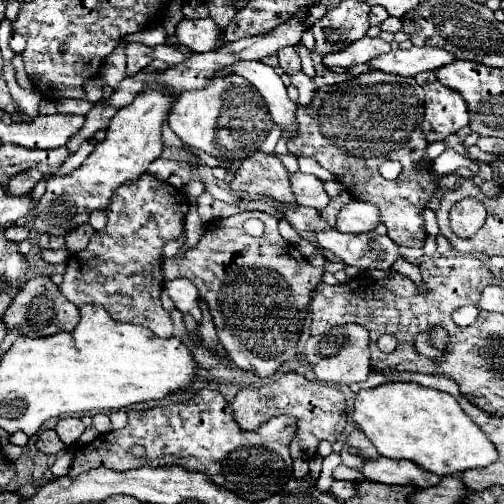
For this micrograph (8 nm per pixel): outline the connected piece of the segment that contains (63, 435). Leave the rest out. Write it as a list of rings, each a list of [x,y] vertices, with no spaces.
[[[61,417],[57,421],[57,427],[55,427],[59,439],[65,443],[65,445],[73,445],[79,441],[81,433],[85,431],[85,425],[79,417]]]

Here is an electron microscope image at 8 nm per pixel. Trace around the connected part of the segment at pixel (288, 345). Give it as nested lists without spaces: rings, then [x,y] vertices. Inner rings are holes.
[[[247,211],[241,215],[233,215],[227,219],[215,219],[205,227],[201,241],[187,249],[183,255],[165,259],[165,280],[187,277],[199,289],[199,296],[213,311],[213,321],[217,327],[217,337],[229,353],[231,361],[257,377],[273,377],[277,369],[295,355],[295,347],[303,329],[303,321],[307,317],[309,293],[321,281],[323,267],[313,267],[295,245],[285,241],[277,229],[279,221],[263,211]],[[251,217],[257,217],[265,223],[265,231],[261,237],[251,237],[245,233],[243,223]]]

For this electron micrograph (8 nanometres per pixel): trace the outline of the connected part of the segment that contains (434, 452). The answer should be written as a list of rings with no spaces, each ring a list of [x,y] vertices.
[[[389,381],[373,389],[361,389],[355,395],[351,417],[383,457],[409,459],[437,475],[487,467],[497,459],[493,443],[463,413],[453,395],[419,383]]]

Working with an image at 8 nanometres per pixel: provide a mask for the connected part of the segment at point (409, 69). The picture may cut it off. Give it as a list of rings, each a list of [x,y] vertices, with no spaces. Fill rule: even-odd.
[[[411,47],[411,49],[397,49],[385,55],[377,55],[377,59],[371,59],[367,65],[371,69],[379,69],[393,75],[405,75],[415,77],[423,71],[435,71],[437,67],[443,67],[451,63],[455,57],[443,49],[437,47]]]

